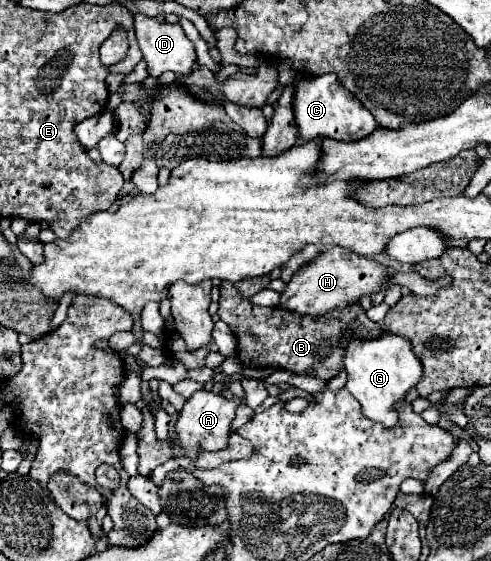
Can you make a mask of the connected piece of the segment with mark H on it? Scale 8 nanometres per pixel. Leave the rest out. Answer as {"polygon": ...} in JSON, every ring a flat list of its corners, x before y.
{"polygon":[[335,246,331,250,321,252,315,260,311,260,309,264,301,266,291,280,285,284,281,298,279,298,279,306,285,310,291,310,295,314,327,314,329,310,337,308,337,306,347,306,349,302,357,302,363,294,371,294,379,288,387,288,389,280,387,280,387,268,363,258,359,254,353,254,341,246]]}

